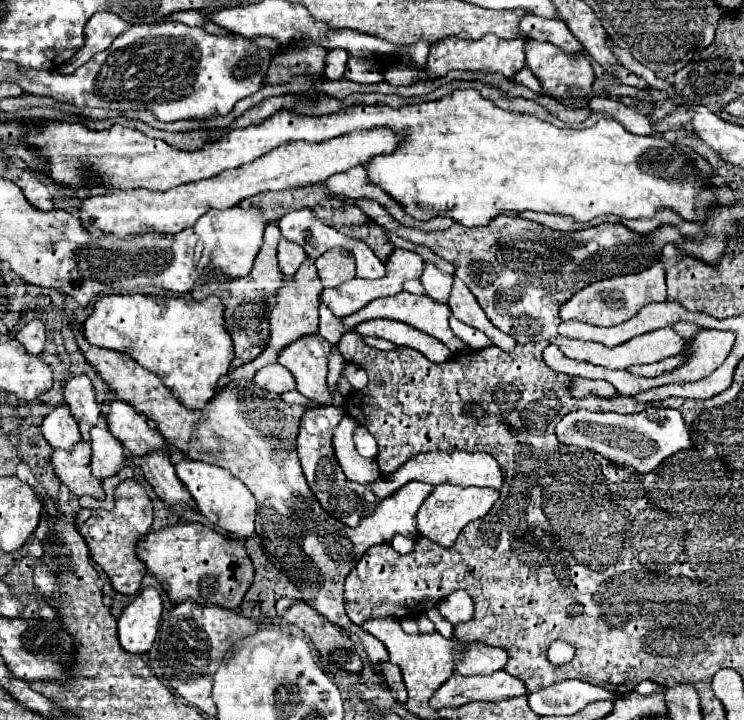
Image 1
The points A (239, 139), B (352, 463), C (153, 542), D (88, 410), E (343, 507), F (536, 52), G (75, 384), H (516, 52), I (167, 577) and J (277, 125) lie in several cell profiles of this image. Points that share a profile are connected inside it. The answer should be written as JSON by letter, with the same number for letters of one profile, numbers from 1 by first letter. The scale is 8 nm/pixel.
{"A":1,"B":2,"C":3,"D":4,"E":5,"F":6,"G":4,"H":7,"I":3,"J":1}

